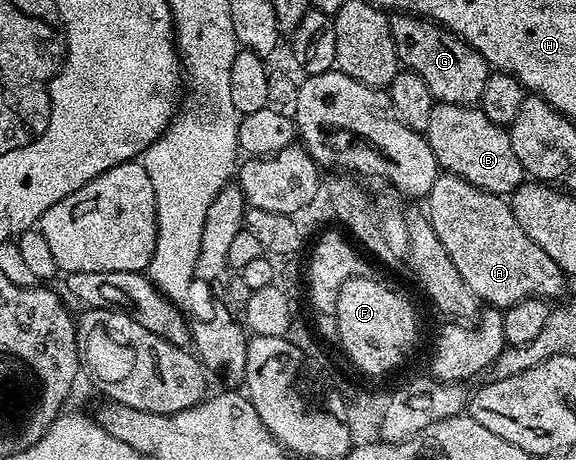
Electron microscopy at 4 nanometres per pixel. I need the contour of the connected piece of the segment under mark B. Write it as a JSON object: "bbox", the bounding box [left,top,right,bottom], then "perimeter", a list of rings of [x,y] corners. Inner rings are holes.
{"bbox":[423,102,526,197],"perimeter":[[[434,102],[431,122],[423,134],[442,172],[463,177],[471,185],[502,197],[511,196],[526,182],[523,165],[519,165],[519,157],[515,157],[515,149],[511,149],[508,130],[502,124],[488,119],[480,106],[464,107],[454,103]]]}

